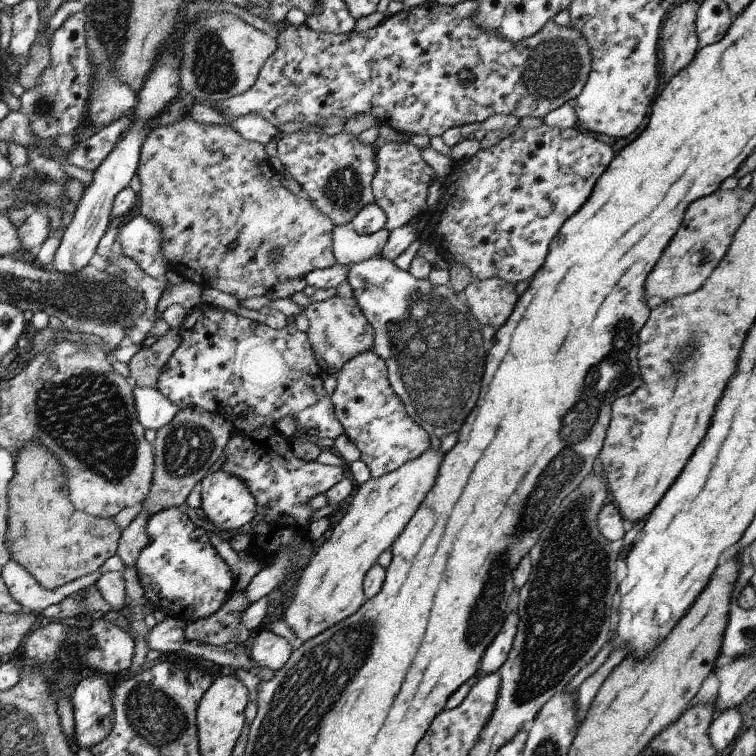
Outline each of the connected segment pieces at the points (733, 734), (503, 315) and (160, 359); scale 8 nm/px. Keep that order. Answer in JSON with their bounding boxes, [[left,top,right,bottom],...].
[[708,708,742,752],[462,277,519,329],[128,328,180,388]]

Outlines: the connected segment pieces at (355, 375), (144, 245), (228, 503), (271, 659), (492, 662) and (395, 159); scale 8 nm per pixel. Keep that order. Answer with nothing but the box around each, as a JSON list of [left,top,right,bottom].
[[331,349,430,480],[115,213,168,278],[201,469,256,533],[247,630,292,671],[479,612,518,674],[371,142,436,230]]

